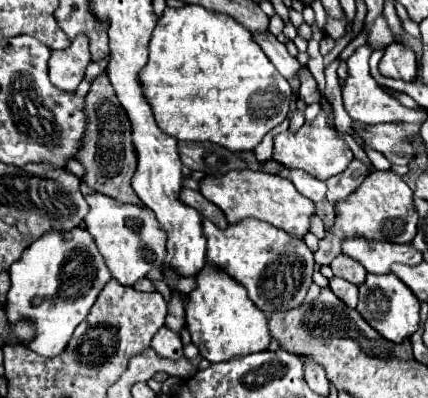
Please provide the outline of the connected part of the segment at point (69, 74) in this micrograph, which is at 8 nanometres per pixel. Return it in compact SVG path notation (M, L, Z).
M79 35L71 47L63 51L51 51L49 59L49 79L55 87L73 93L79 83L83 81L85 69L91 63L89 55L89 41L87 37Z

